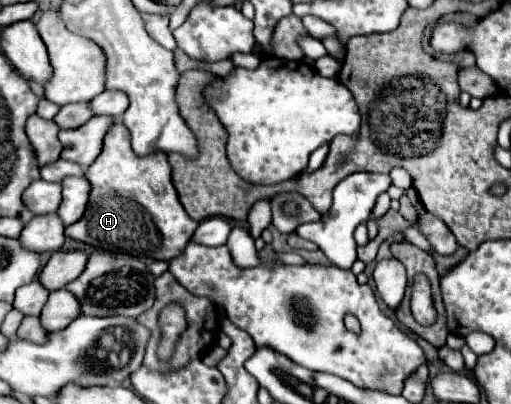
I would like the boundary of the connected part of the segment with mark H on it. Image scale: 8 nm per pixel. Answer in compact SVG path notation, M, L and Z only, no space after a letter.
M115 123L105 137L103 153L87 169L93 185L85 215L65 229L71 239L85 241L111 253L129 253L135 257L175 259L191 241L197 221L187 217L171 183L171 165L165 153L137 157L129 143L129 131L123 123Z

